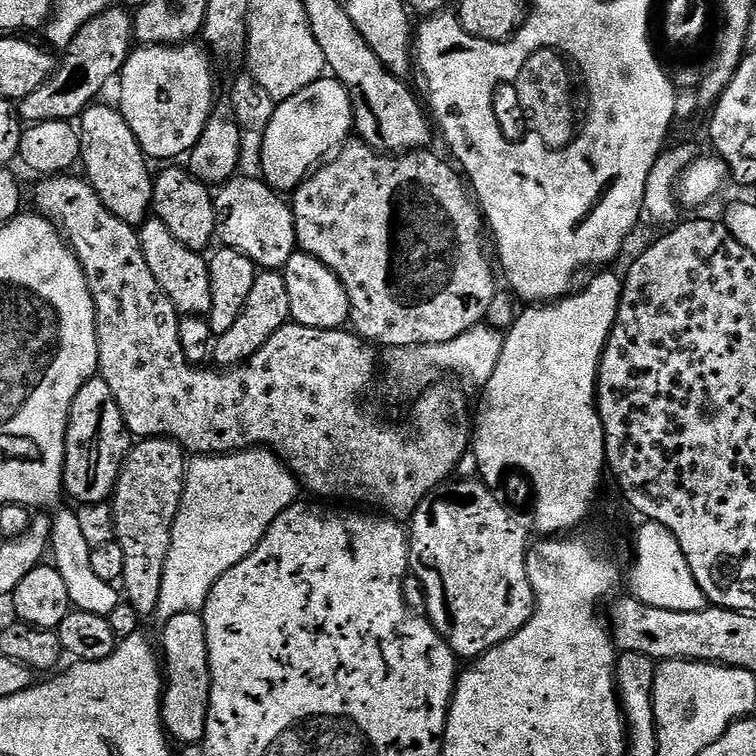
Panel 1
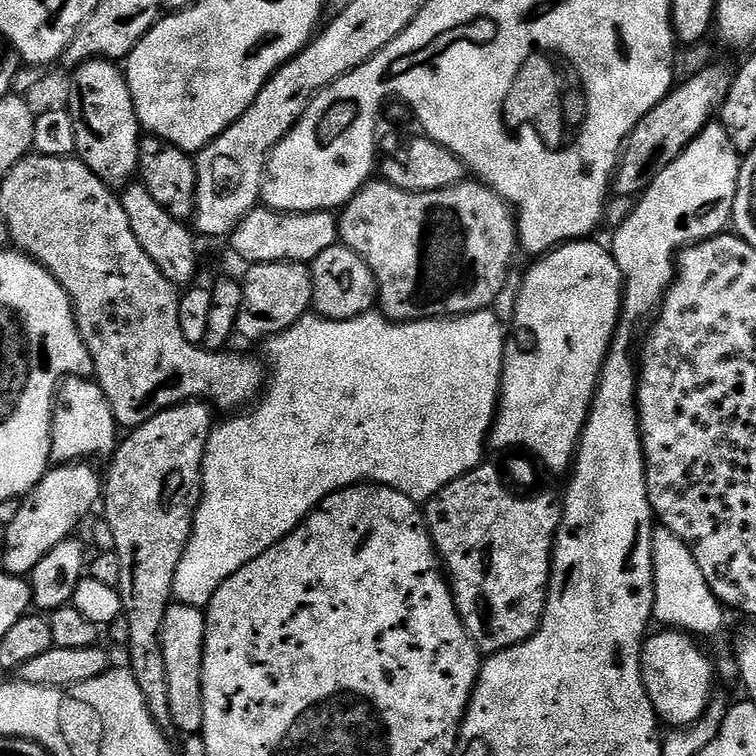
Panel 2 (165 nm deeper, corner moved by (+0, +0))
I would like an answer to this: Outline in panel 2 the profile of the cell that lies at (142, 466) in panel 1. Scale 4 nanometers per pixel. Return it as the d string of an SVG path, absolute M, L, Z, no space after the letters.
M189 400L187 404L174 406L131 429L125 435L128 437L119 441L116 451L110 457L112 465L108 468L108 476L106 472L106 483L102 488L102 509L104 508L104 516L108 519L108 532L112 535L111 547L122 562L122 582L118 591L130 622L130 642L126 646L127 663L134 674L134 682L138 682L138 690L142 690L142 698L146 698L150 718L154 718L156 725L169 738L175 737L177 731L174 718L170 718L170 686L166 683L166 658L162 658L160 635L166 610L174 600L174 574L178 570L178 562L182 562L182 554L192 536L196 510L200 507L204 482L204 451L214 427L212 415L213 409L207 403Z

